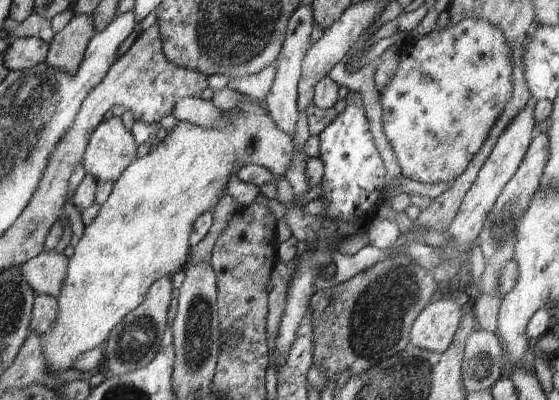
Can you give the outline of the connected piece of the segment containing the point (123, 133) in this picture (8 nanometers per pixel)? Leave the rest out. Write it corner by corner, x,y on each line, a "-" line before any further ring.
113,116
109,120
104,120
98,124
88,140
82,161
85,173
92,175
96,181
116,183
120,175
136,159
136,149
134,135
124,126
120,117

